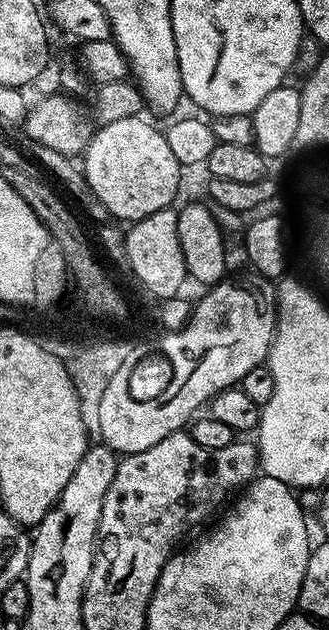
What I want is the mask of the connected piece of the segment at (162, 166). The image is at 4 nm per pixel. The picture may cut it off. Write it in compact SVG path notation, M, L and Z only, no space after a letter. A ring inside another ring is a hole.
M141 114L130 117L125 117L124 120L112 121L111 123L103 123L98 127L99 131L95 133L90 139L90 144L85 144L84 153L86 149L86 183L90 186L90 191L115 215L118 219L130 219L129 221L137 221L148 217L152 213L156 213L160 209L171 206L175 201L174 198L178 195L178 182L181 181L182 175L184 175L184 168L176 161L176 156L172 154L172 148L168 145L165 134L161 130L158 131L144 119Z

